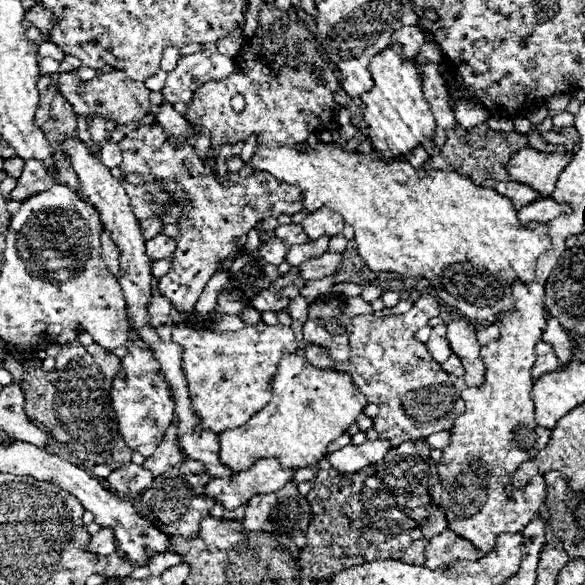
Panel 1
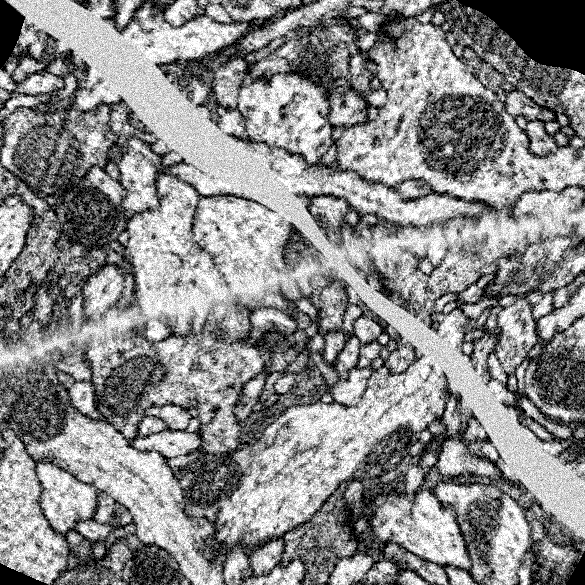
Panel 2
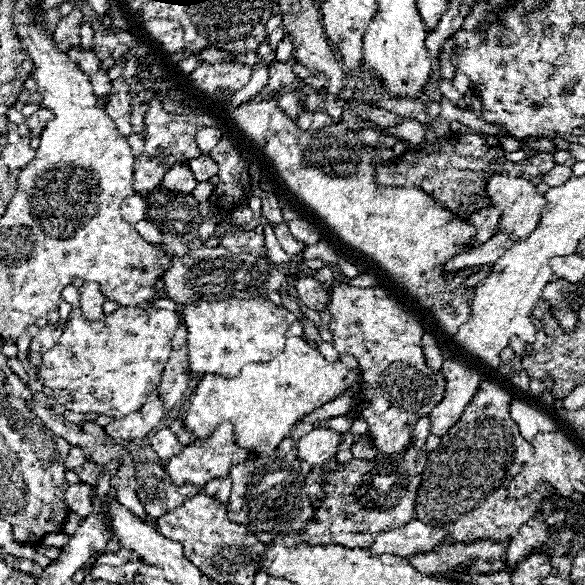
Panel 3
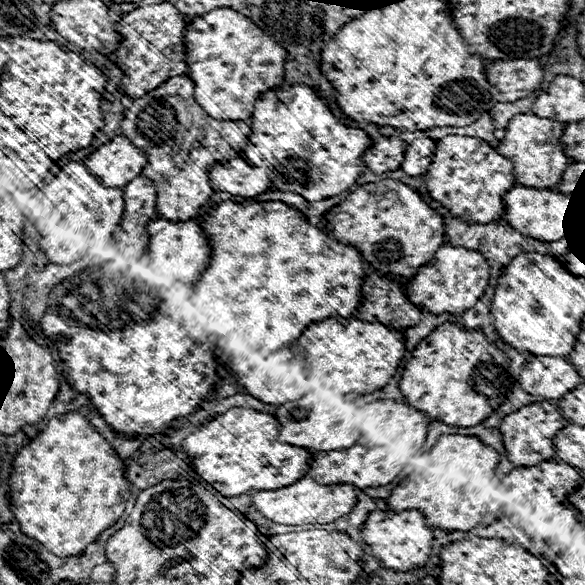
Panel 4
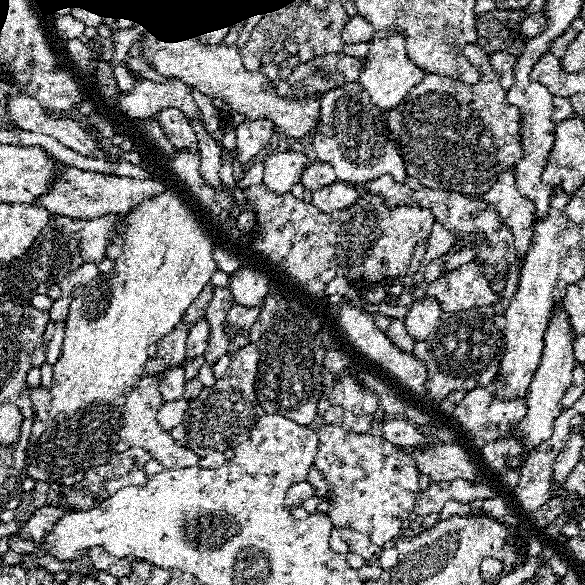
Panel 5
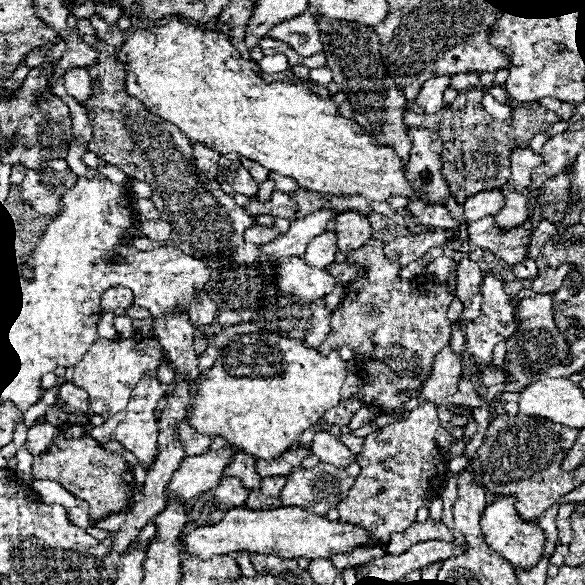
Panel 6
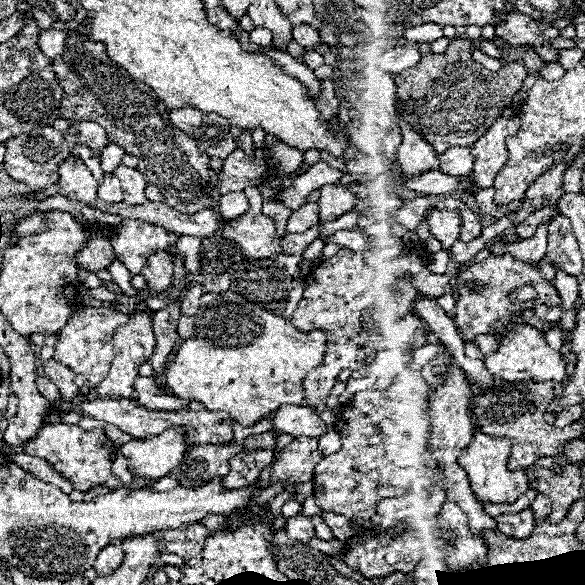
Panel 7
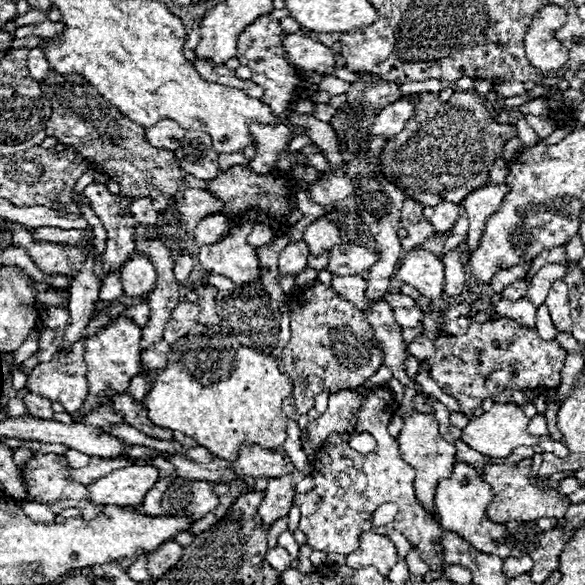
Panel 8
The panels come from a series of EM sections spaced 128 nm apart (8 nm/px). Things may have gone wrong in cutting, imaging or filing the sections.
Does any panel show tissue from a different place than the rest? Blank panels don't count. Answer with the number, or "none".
4

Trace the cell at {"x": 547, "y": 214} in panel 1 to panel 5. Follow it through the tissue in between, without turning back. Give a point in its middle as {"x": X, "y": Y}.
{"x": 209, "y": 163}

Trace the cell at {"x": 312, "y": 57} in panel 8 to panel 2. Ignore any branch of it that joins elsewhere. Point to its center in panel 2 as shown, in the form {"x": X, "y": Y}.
{"x": 570, "y": 378}

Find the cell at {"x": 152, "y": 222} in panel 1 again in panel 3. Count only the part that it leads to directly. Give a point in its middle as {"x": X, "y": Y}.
{"x": 204, "y": 170}

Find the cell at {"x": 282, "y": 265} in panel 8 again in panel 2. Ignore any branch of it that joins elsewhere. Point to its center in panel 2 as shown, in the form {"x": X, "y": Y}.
{"x": 348, "y": 357}

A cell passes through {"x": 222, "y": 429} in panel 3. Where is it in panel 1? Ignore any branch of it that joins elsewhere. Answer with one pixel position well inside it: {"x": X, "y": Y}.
{"x": 266, "y": 476}

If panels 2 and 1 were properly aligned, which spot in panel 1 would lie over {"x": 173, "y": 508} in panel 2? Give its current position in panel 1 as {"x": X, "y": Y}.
{"x": 509, "y": 303}

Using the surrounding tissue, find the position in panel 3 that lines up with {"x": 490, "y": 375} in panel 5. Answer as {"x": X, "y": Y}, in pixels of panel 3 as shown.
{"x": 241, "y": 525}

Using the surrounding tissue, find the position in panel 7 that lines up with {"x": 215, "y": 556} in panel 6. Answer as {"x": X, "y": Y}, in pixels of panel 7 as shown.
{"x": 200, "y": 524}

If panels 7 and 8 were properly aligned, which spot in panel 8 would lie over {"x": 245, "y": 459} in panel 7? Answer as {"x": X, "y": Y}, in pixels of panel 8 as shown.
{"x": 232, "y": 493}

